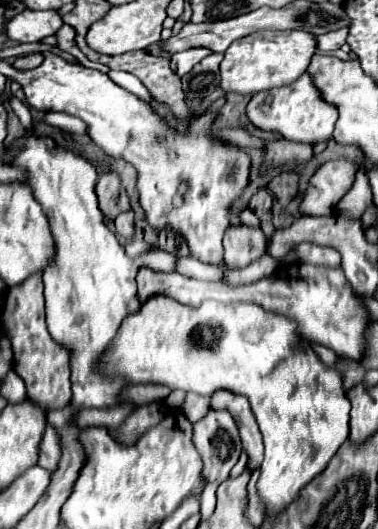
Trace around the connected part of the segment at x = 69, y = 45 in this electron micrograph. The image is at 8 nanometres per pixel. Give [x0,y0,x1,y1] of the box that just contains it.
[55,24,107,72]

